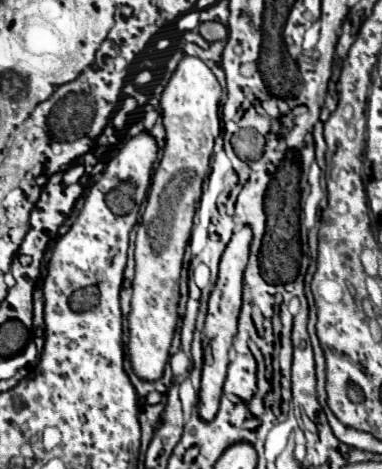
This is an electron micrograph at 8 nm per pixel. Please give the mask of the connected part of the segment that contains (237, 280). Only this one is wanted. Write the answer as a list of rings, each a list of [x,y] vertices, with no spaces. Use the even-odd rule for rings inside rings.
[[[243,226],[241,230],[233,232],[231,242],[227,244],[223,256],[219,262],[219,278],[215,282],[215,288],[209,296],[209,310],[205,320],[205,364],[203,364],[203,376],[201,376],[201,390],[199,390],[199,416],[203,422],[209,422],[215,418],[219,410],[219,398],[223,392],[223,382],[227,374],[227,352],[231,348],[231,340],[235,336],[238,327],[239,310],[241,310],[241,288],[243,288],[243,270],[249,256],[249,242],[253,234],[249,226]]]

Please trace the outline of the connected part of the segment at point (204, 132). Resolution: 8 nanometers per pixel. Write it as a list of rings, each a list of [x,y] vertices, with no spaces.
[[[183,56],[161,94],[161,118],[165,124],[165,150],[153,174],[147,206],[141,214],[135,240],[135,278],[129,312],[129,354],[133,370],[145,380],[163,376],[171,340],[177,326],[179,272],[185,246],[191,236],[195,208],[202,185],[210,174],[214,140],[221,133],[219,106],[222,89],[207,64],[195,56]]]

